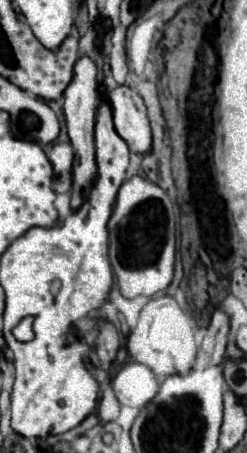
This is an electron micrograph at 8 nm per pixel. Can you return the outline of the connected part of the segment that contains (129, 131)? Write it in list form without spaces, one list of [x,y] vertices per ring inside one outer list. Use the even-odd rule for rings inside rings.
[[[118,86],[118,88],[108,92],[108,102],[110,102],[112,112],[114,112],[116,132],[120,134],[122,140],[126,140],[126,144],[130,146],[130,152],[148,154],[152,150],[152,130],[150,130],[146,106],[144,106],[144,100],[140,98],[140,94],[136,90],[132,90],[130,86]]]

